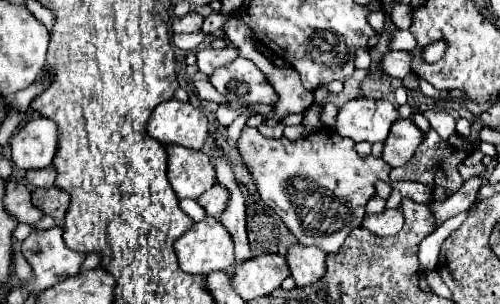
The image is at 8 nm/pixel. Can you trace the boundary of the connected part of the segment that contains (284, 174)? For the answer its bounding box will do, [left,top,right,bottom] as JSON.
[236,127,390,255]

